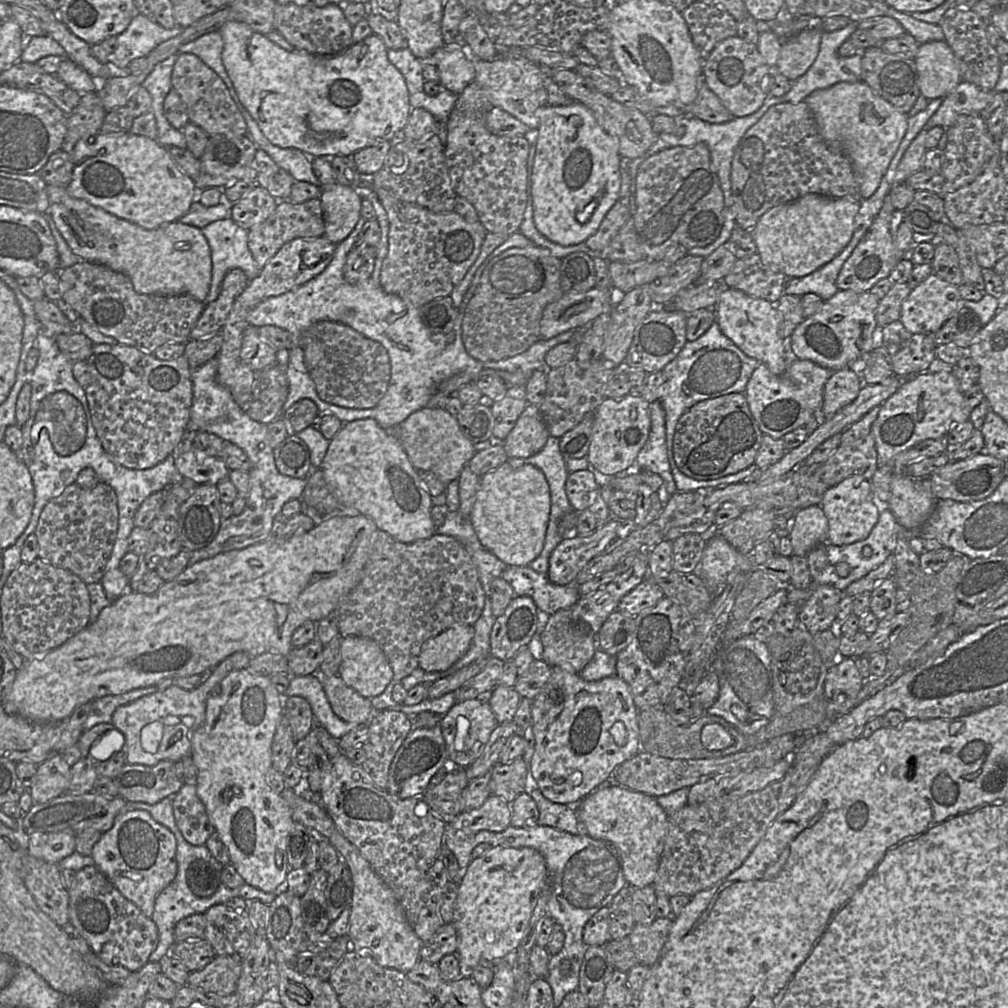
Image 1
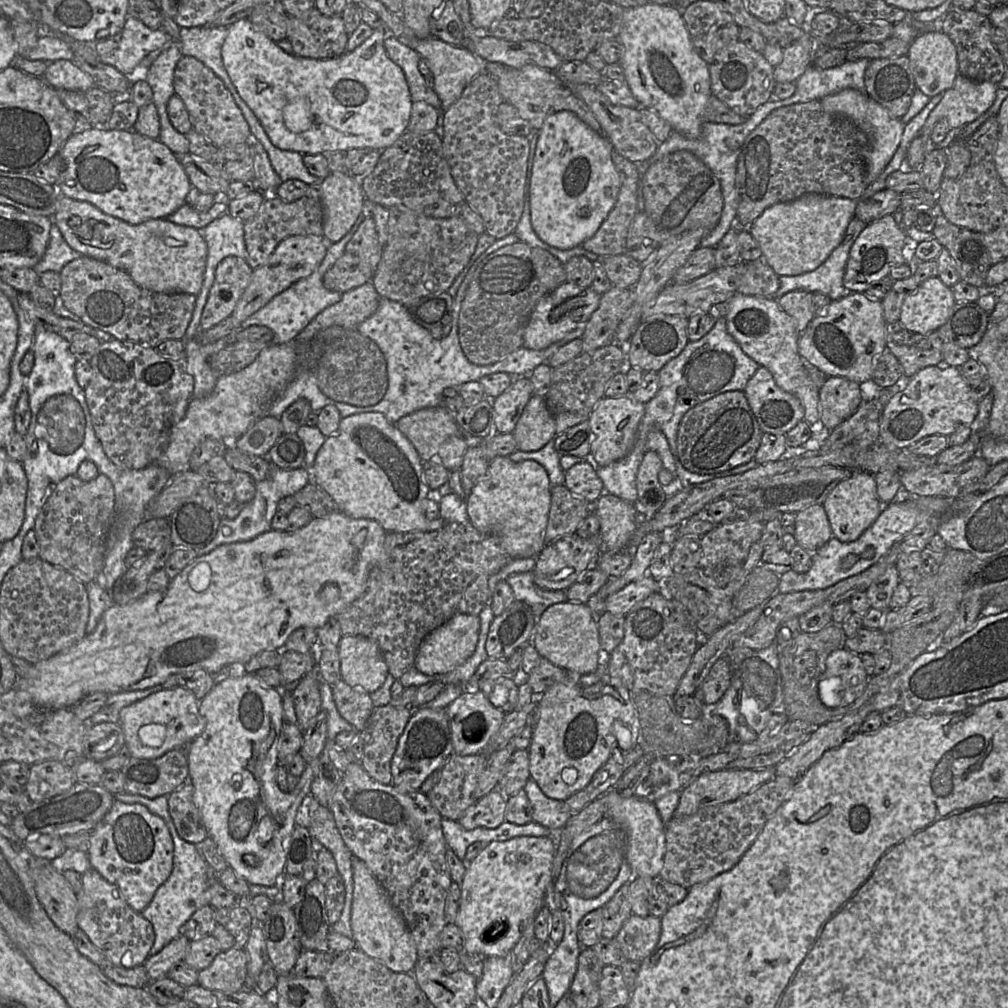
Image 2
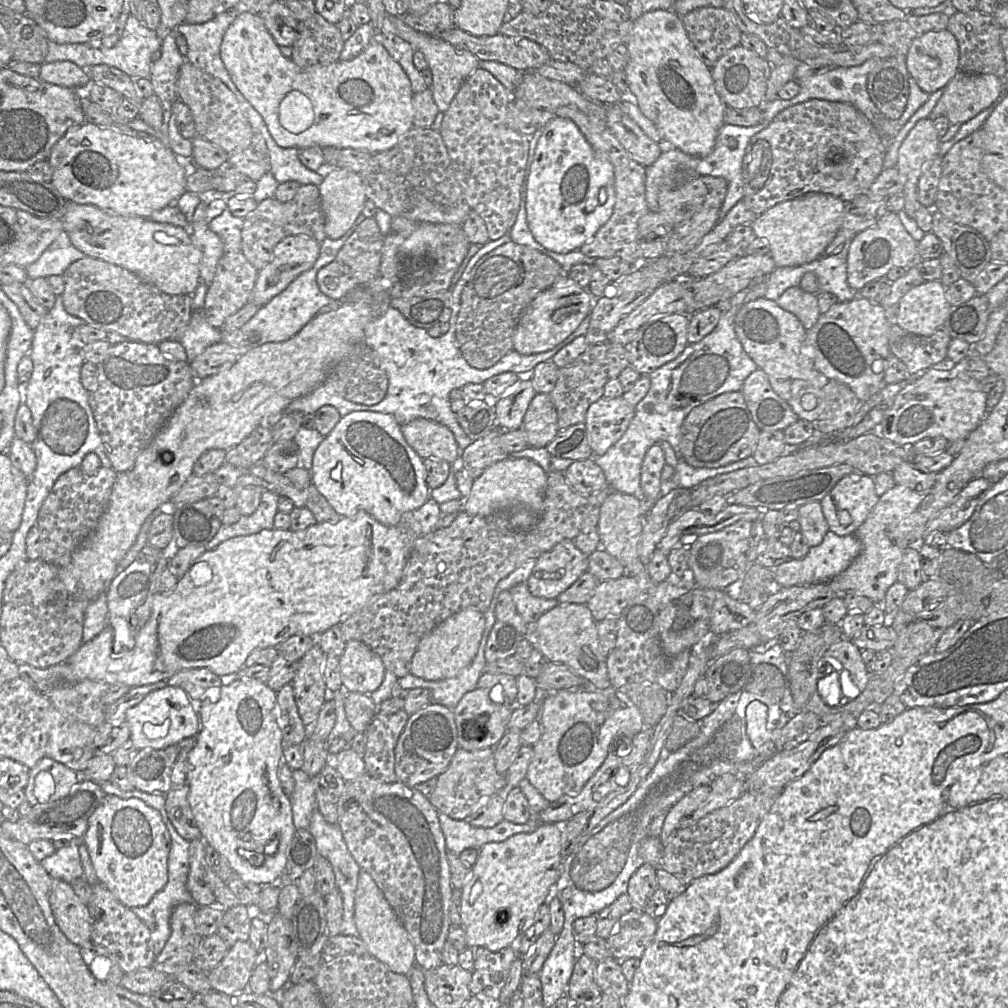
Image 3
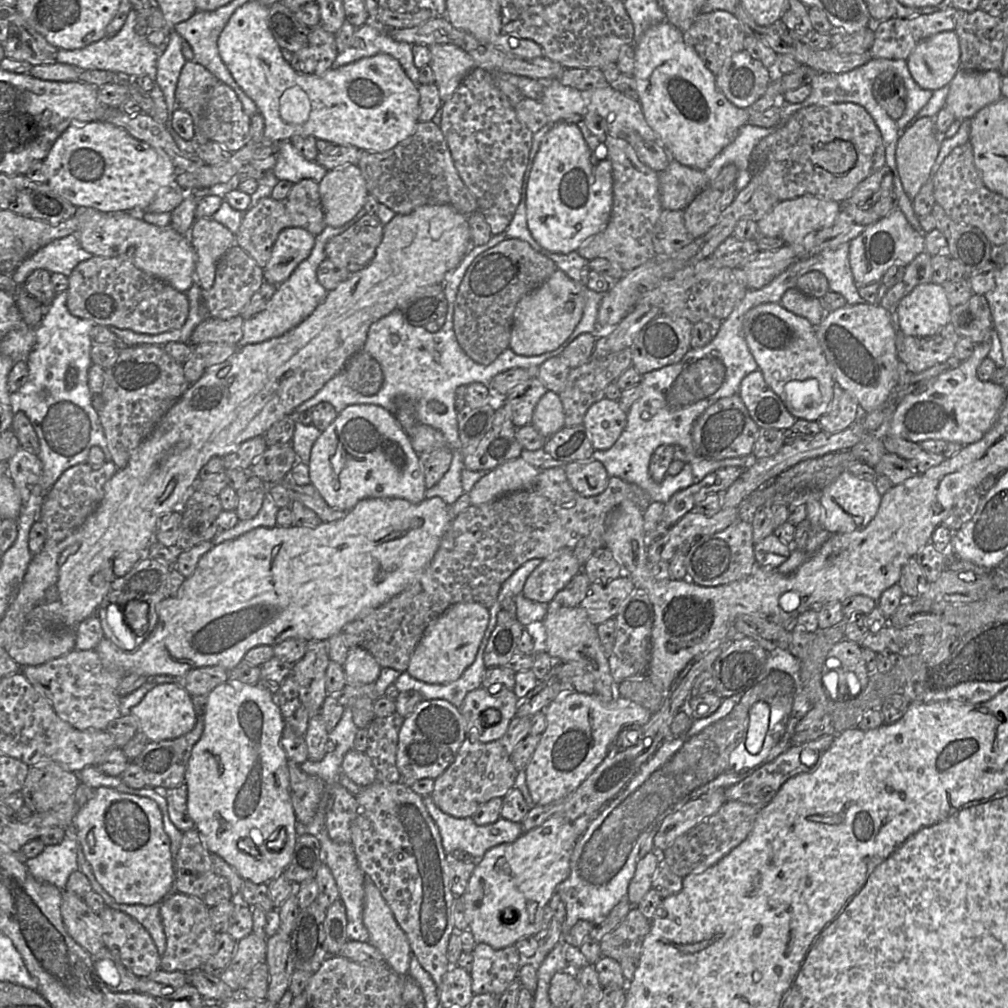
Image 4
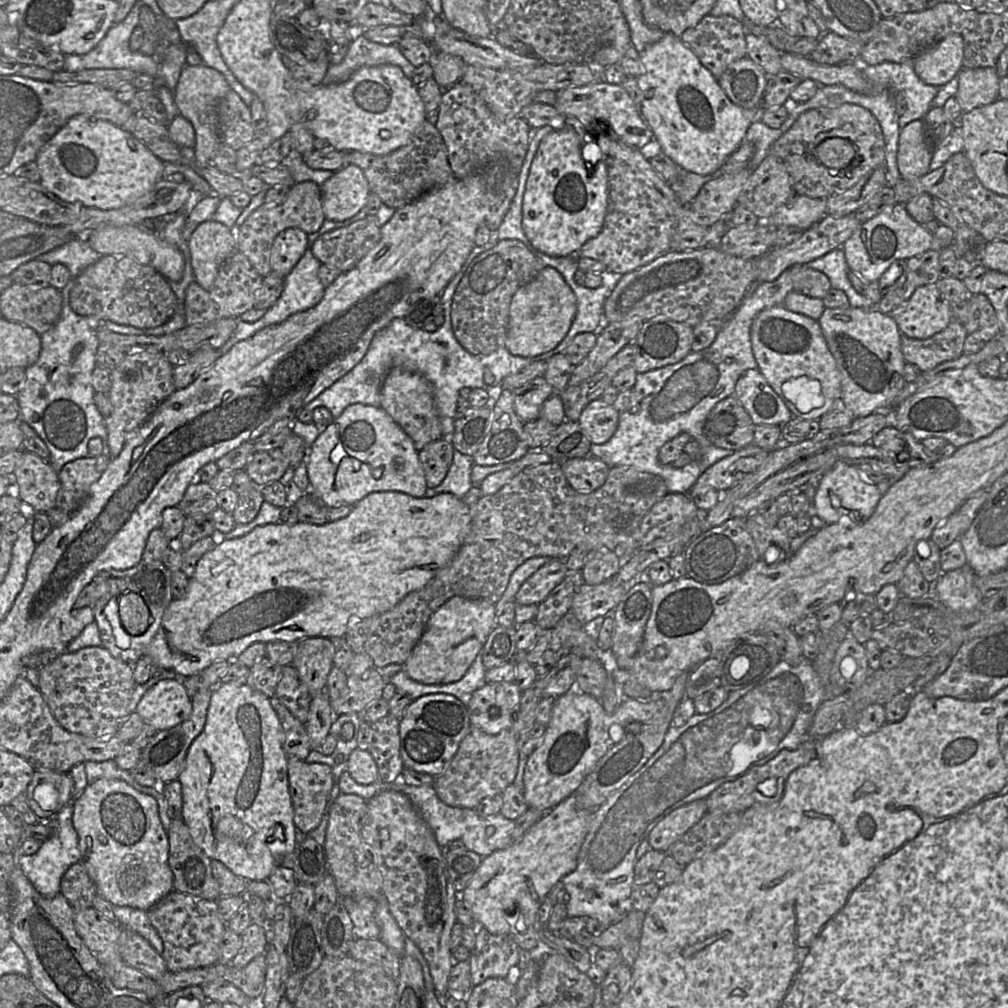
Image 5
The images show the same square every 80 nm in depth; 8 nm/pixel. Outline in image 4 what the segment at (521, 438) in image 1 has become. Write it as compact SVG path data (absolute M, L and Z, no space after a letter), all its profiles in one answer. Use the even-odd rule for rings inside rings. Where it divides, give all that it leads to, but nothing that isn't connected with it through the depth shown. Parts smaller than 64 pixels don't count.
M547 391L538 401L531 424L544 437L550 438L565 426L564 409L559 395Z

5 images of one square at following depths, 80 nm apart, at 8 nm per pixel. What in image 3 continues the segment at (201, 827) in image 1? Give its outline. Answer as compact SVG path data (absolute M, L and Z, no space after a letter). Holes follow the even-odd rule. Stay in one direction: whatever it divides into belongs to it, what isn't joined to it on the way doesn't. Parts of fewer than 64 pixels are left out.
M184 784L167 792L165 794L165 809L179 835L185 840L193 841L202 839L202 835L189 805L189 791L189 785Z

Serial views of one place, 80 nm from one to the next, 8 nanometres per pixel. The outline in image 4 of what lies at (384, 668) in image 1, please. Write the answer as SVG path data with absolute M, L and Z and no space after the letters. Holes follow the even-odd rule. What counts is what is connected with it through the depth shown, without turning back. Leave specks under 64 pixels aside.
M351 647L348 649L343 670L346 684L362 686L376 682L380 675L381 666L367 650L361 647Z

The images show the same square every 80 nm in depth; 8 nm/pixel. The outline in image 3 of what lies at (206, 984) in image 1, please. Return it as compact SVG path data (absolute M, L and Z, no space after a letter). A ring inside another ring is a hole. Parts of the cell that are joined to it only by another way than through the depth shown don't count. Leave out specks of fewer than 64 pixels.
M248 941L236 942L222 961L208 972L212 990L225 994L248 991L253 970L261 953Z

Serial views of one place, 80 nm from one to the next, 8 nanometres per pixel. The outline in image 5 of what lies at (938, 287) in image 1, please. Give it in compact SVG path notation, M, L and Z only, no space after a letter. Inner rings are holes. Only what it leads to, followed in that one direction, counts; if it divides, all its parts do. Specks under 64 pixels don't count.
M936 284L915 289L912 296L889 315L900 331L912 339L927 339L944 330L952 320L952 310Z

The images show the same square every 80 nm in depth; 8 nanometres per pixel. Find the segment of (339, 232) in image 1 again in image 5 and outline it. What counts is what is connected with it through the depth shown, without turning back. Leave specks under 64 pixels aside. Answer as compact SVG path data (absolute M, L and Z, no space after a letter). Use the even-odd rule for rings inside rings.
M346 164L321 186L322 207L327 220L344 221L366 206L369 183L361 168Z

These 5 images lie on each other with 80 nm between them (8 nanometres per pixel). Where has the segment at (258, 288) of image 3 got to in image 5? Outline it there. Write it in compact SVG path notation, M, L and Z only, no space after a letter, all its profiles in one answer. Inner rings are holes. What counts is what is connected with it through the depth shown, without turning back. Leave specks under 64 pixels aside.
M288 228L278 234L271 249L273 272L286 277L304 255L308 234L299 228Z

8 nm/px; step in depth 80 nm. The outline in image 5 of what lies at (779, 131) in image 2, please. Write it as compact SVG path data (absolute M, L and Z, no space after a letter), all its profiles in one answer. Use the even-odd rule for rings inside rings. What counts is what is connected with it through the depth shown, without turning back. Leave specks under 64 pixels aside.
M844 103L837 107L810 109L800 114L793 125L771 145L769 154L775 155L784 163L796 195L827 199L850 189L867 173L884 166L886 145L882 128L875 116L862 106ZM835 137L852 142L856 148L856 156L859 157L857 166L850 170L840 170L837 175L831 174L815 153L820 143Z

